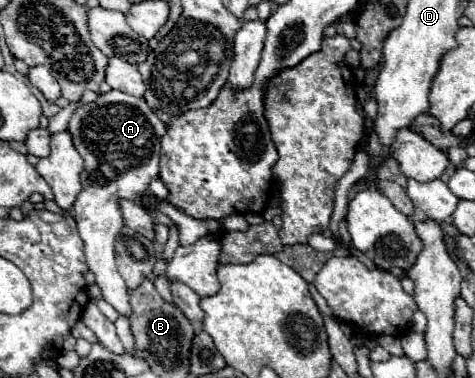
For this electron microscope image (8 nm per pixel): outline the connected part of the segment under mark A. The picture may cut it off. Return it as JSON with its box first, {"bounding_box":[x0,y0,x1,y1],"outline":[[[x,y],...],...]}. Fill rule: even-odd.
{"bounding_box":[69,91,165,317],"outline":[[[109,91],[99,95],[93,103],[79,107],[69,121],[69,131],[85,161],[85,169],[81,173],[83,189],[71,207],[71,215],[77,221],[79,235],[85,243],[85,261],[89,271],[95,273],[101,297],[113,305],[119,315],[129,317],[129,287],[115,265],[115,237],[123,227],[117,201],[121,197],[139,201],[139,197],[147,193],[149,181],[159,175],[159,141],[165,133],[165,123],[159,121],[145,99],[137,99],[121,91]]]}

